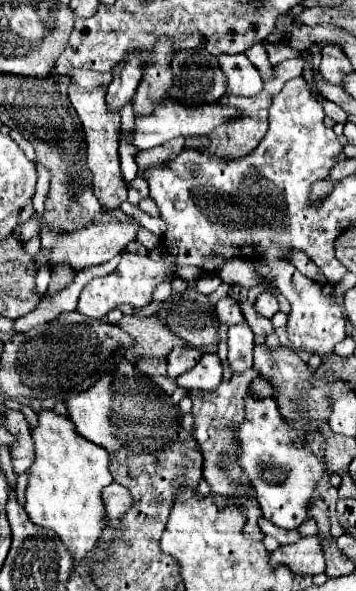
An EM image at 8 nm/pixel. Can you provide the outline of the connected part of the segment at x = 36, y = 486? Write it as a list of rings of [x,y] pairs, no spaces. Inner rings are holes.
[[[50,409],[36,413],[38,425],[32,429],[34,441],[34,463],[28,469],[26,503],[24,509],[32,523],[52,529],[70,549],[74,565],[94,549],[104,529],[104,505],[100,491],[112,483],[108,463],[110,455],[106,449],[86,441],[76,433],[72,421]]]

